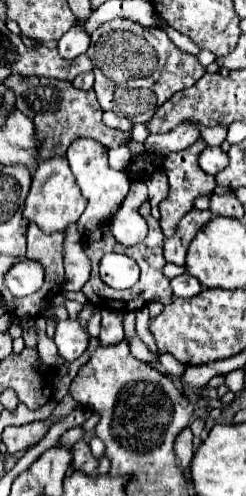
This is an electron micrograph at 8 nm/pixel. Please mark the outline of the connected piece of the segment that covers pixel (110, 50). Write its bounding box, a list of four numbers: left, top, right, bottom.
[86,20,206,124]

